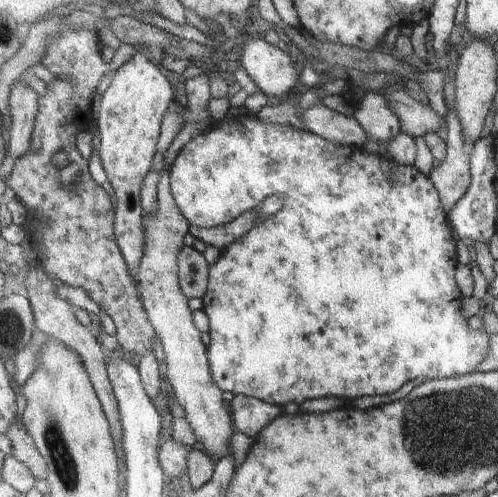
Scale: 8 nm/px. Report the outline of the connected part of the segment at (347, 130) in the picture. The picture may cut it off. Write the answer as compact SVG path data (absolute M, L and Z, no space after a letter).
M309 106L299 114L305 131L319 136L331 144L361 148L367 140L365 132L352 117L345 117L324 107Z

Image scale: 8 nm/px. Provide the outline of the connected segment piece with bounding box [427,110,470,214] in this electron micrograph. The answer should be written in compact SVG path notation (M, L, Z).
M447 110L445 124L445 158L443 162L429 172L429 182L433 184L439 204L445 214L453 208L453 204L465 195L470 184L468 149L462 138L461 128L455 112Z

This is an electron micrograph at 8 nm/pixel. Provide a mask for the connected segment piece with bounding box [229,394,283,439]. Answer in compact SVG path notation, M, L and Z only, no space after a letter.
M246 394L233 395L229 408L231 408L233 426L239 433L251 439L263 426L283 415L282 408L248 397Z

